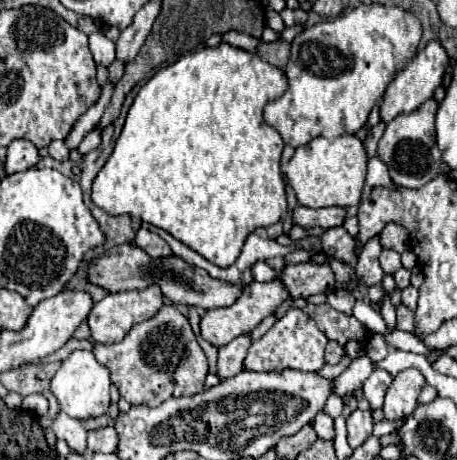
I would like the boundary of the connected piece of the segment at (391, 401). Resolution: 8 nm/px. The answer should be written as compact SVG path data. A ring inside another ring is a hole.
M414 368L402 370L398 376L394 376L394 380L384 396L382 410L384 410L386 420L394 422L394 420L408 416L416 408L416 404L418 404L416 398L424 384L426 384L424 376Z

